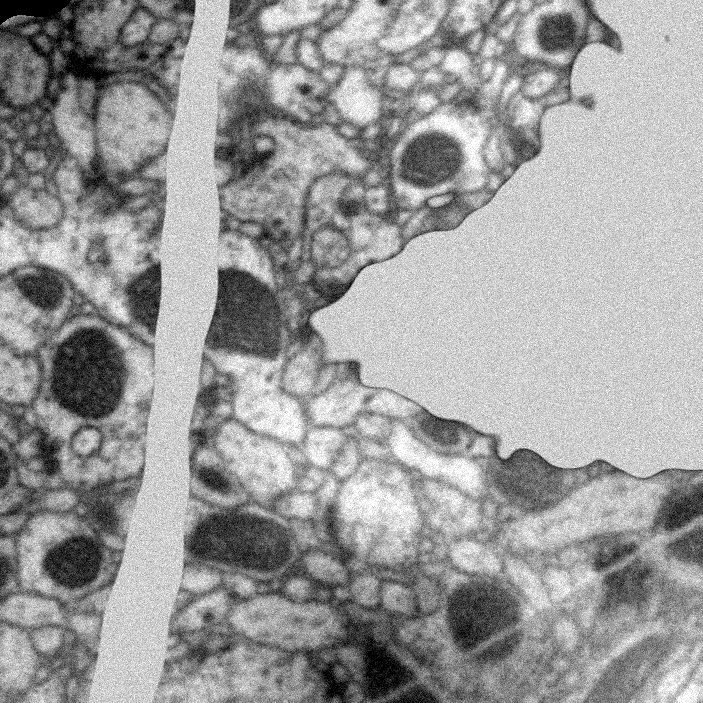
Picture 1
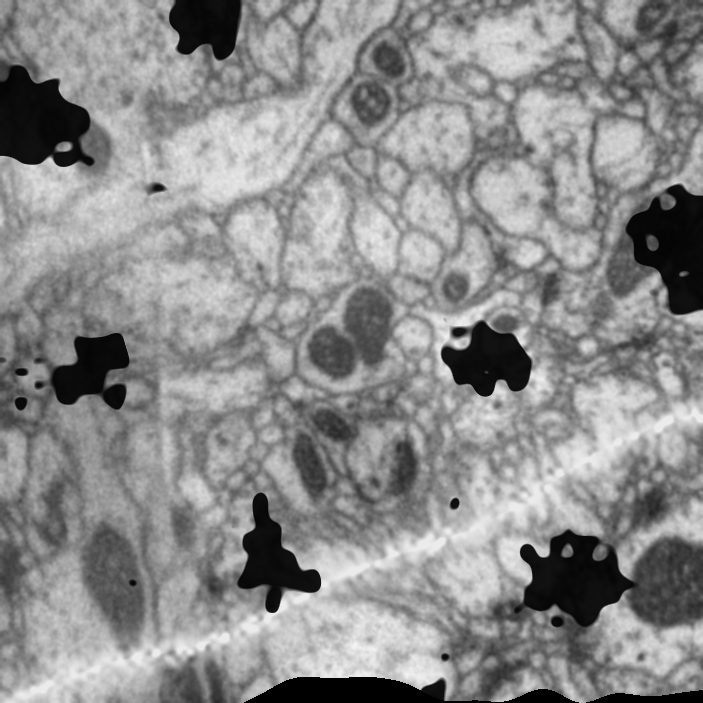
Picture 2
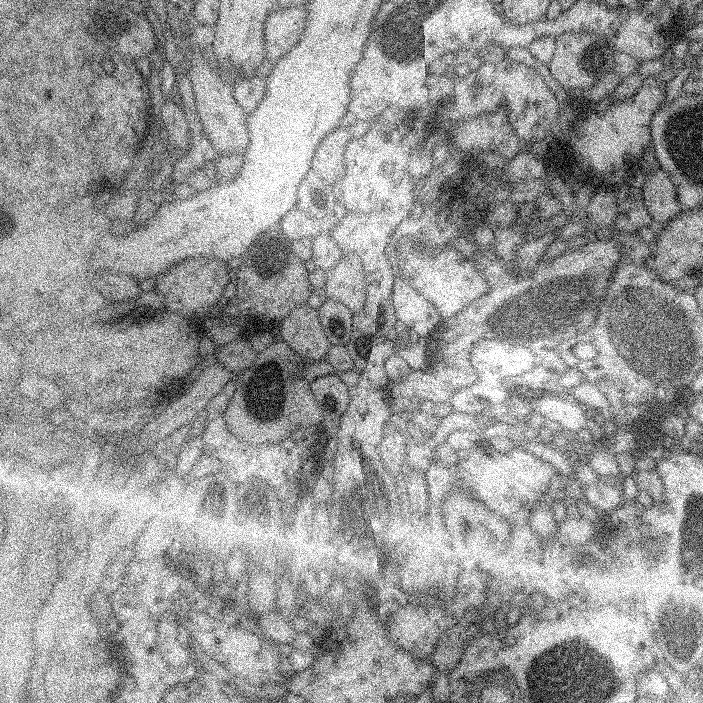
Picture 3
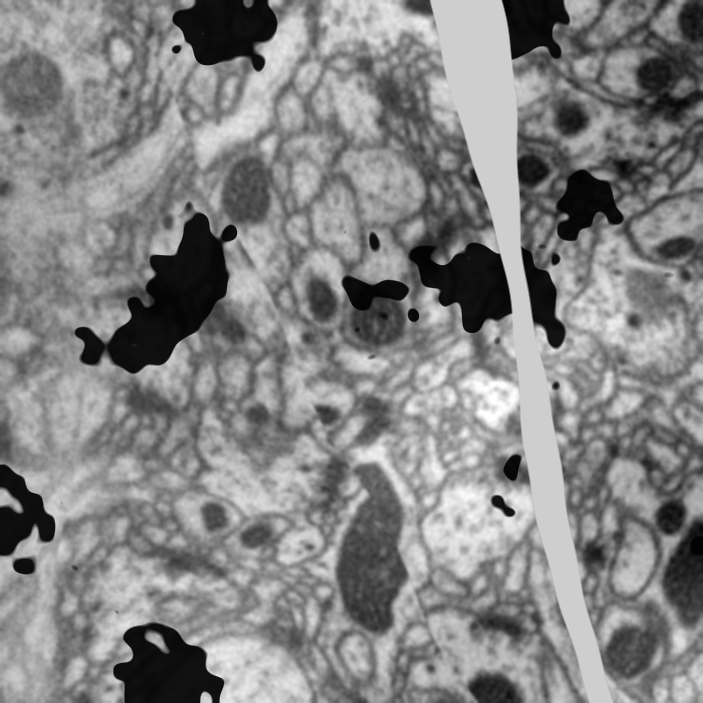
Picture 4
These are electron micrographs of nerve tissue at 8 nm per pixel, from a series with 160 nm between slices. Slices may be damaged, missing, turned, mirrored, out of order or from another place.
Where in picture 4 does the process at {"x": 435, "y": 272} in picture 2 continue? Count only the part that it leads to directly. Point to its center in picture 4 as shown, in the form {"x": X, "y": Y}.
{"x": 321, "y": 282}

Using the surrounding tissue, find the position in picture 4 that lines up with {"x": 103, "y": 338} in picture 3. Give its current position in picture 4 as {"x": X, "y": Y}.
{"x": 100, "y": 310}

